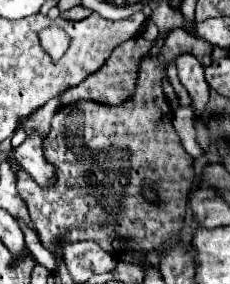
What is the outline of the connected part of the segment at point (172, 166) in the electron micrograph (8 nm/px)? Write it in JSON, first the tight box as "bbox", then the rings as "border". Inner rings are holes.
{"bbox":[16,27,214,257],"border":[[[178,27],[170,31],[170,35],[166,37],[164,47],[160,49],[158,55],[146,57],[154,45],[156,45],[156,41],[144,41],[142,37],[134,37],[130,41],[118,45],[112,51],[110,59],[106,61],[106,65],[98,73],[90,75],[78,87],[72,87],[66,93],[62,93],[58,109],[62,109],[62,105],[72,105],[74,101],[78,101],[78,103],[76,103],[76,107],[72,105],[72,107],[62,109],[54,115],[52,129],[50,129],[48,137],[44,139],[46,161],[50,161],[54,165],[56,175],[58,175],[56,187],[42,189],[30,179],[28,173],[18,169],[18,173],[16,173],[18,193],[26,201],[30,219],[42,239],[42,245],[48,251],[60,253],[60,247],[70,241],[92,239],[92,241],[100,243],[114,257],[120,257],[122,253],[136,253],[136,251],[146,251],[148,255],[154,255],[154,253],[164,251],[162,247],[172,235],[174,237],[180,235],[182,225],[184,225],[184,213],[186,213],[186,195],[192,185],[194,173],[192,173],[192,157],[184,151],[184,147],[180,145],[180,139],[172,127],[174,109],[170,107],[170,101],[162,89],[162,79],[164,79],[164,71],[166,71],[168,63],[176,61],[176,57],[182,53],[194,55],[204,67],[208,67],[212,63],[214,47],[208,41],[196,39]],[[144,185],[158,189],[160,201],[156,205],[148,203],[142,197]]]}

